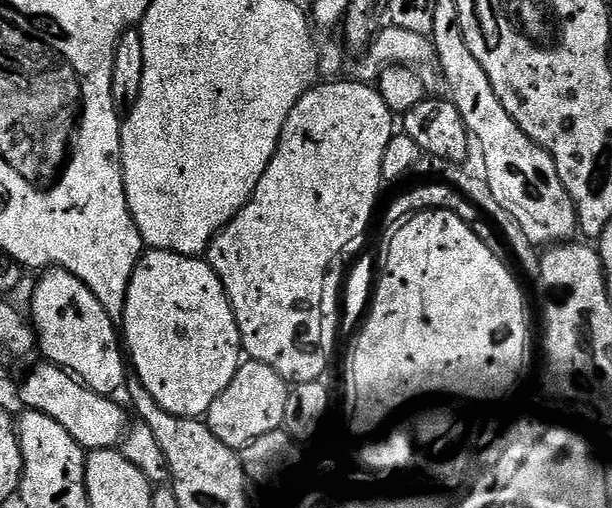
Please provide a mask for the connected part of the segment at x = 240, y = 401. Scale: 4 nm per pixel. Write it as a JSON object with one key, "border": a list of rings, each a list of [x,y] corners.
{"border":[[[249,359],[237,366],[237,374],[231,379],[231,383],[211,403],[207,414],[207,424],[217,438],[227,443],[232,449],[240,450],[242,447],[254,441],[259,435],[269,433],[278,428],[285,420],[285,394],[287,382],[285,378],[278,375],[271,367],[263,363]]]}

